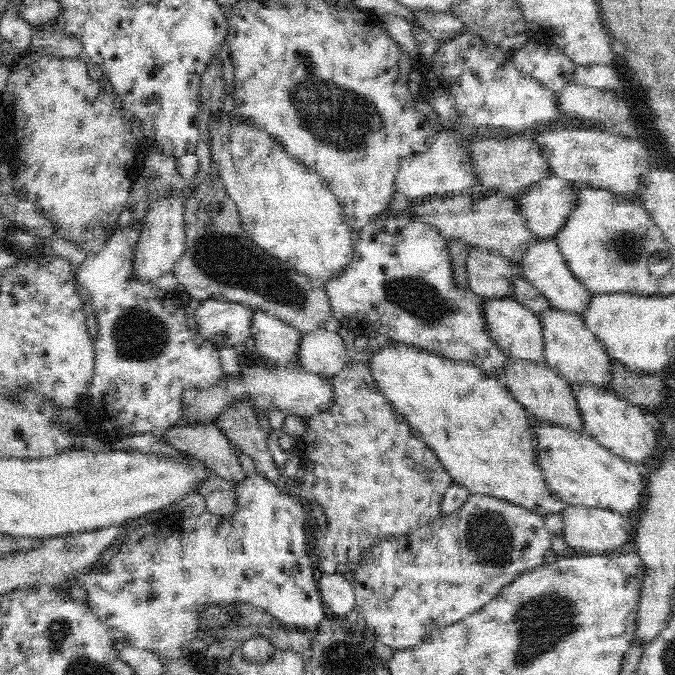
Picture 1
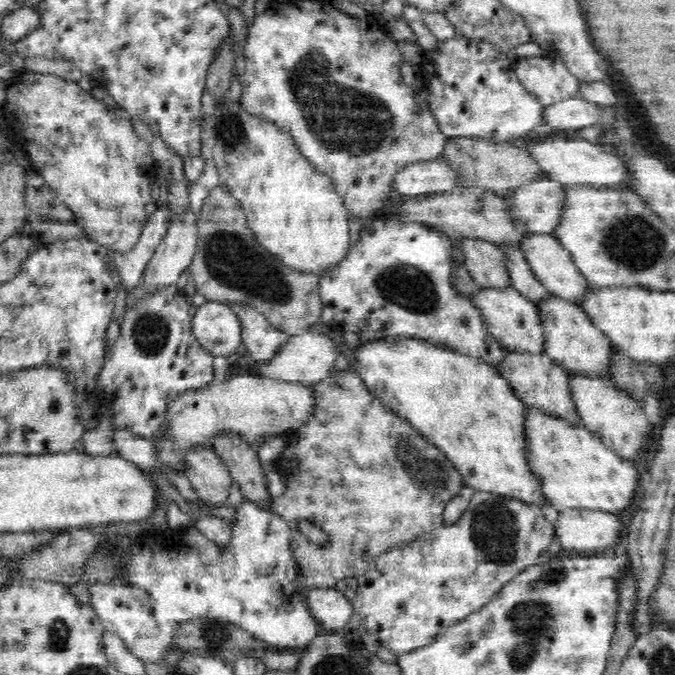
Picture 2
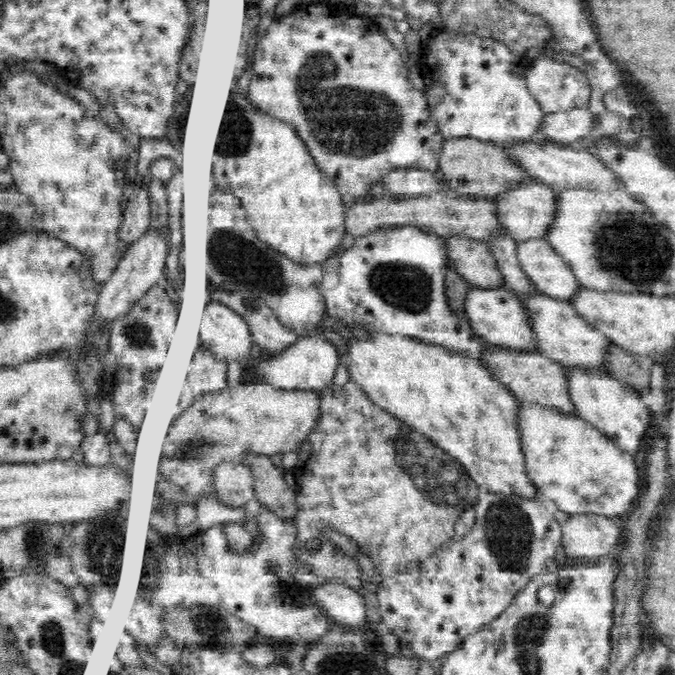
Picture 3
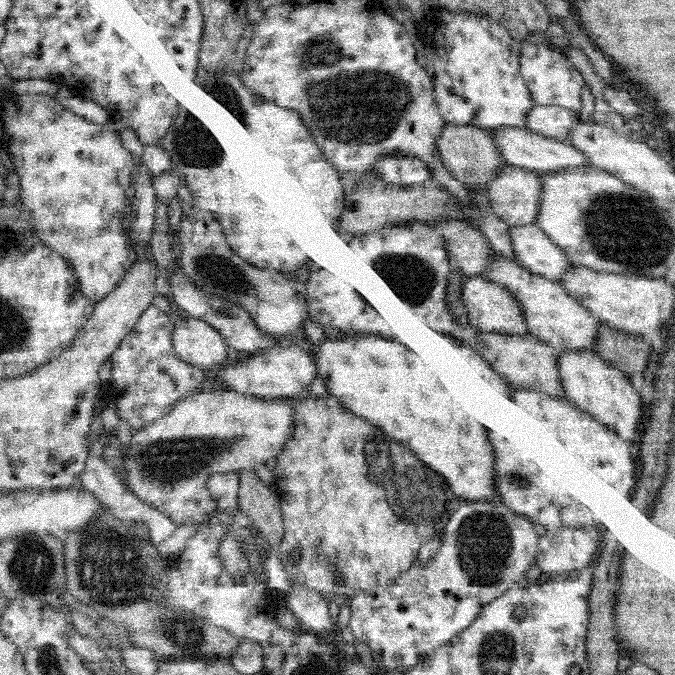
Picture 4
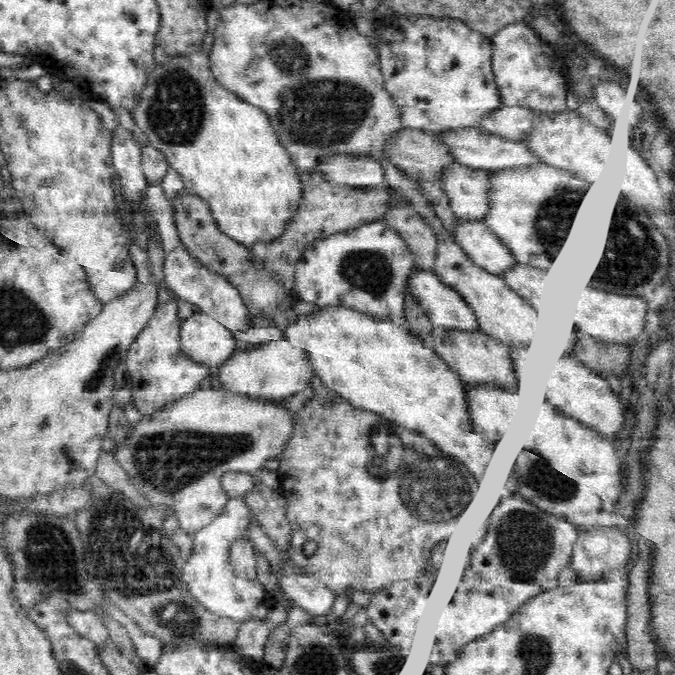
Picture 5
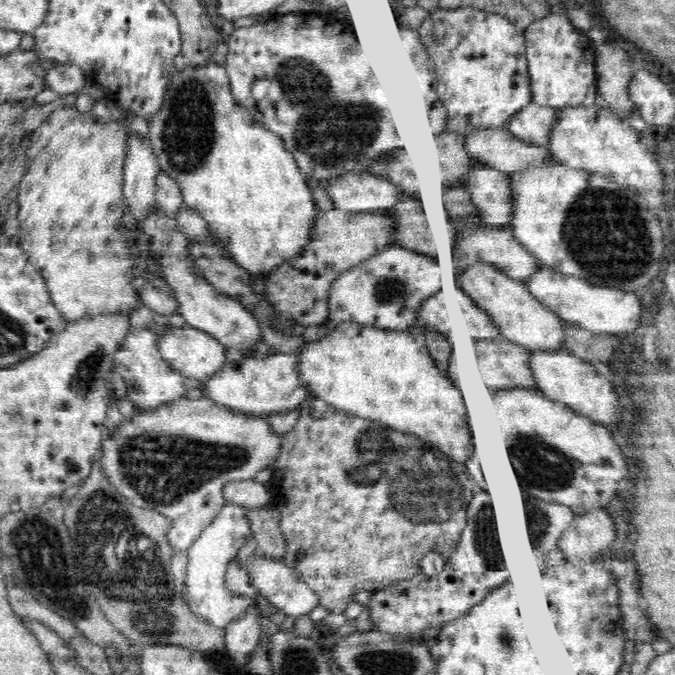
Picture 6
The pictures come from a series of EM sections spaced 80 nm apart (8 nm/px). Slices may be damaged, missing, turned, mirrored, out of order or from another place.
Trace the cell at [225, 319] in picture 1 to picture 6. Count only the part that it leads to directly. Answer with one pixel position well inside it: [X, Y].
[196, 355]

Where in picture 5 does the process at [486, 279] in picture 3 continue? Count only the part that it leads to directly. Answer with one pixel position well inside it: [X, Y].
[424, 241]

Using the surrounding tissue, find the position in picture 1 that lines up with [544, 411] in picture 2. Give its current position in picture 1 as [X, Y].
[537, 413]

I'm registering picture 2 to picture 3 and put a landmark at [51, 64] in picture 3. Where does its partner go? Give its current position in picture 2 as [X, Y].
[78, 74]

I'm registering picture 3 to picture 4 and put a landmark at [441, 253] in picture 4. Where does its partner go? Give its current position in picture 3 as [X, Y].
[437, 261]

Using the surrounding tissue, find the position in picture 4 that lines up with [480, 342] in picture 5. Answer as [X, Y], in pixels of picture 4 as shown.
[518, 343]

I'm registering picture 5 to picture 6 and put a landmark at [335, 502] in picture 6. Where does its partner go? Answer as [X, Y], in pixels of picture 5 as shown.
[340, 499]

